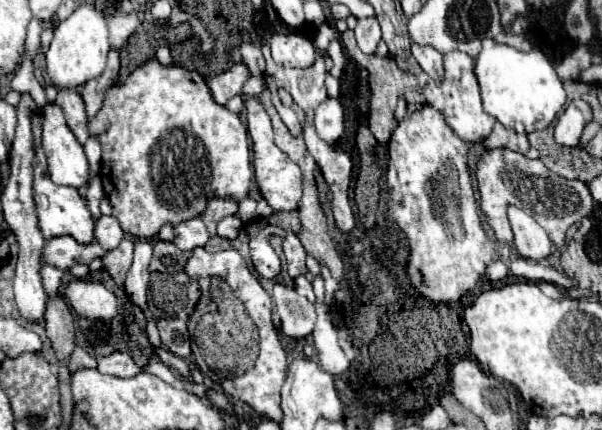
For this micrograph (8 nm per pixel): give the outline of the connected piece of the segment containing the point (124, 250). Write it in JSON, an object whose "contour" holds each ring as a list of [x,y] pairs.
{"contour":[[[129,238],[121,240],[121,244],[115,250],[111,250],[103,256],[103,268],[113,276],[115,284],[121,290],[123,290],[125,274],[127,274],[131,262],[133,262],[133,242]]]}

